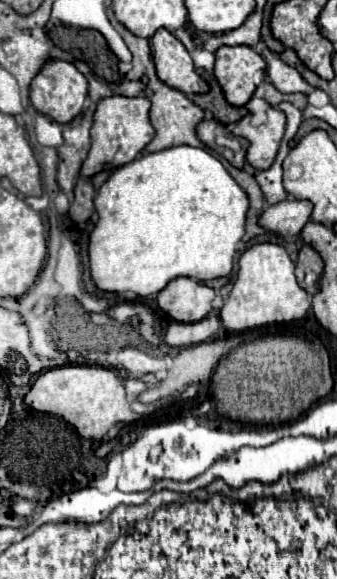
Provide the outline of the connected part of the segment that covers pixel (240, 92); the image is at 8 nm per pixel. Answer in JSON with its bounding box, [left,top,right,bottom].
[214,46,266,106]

